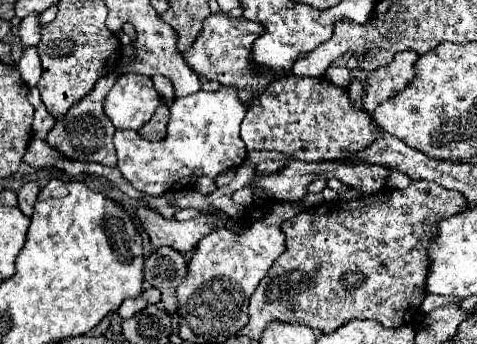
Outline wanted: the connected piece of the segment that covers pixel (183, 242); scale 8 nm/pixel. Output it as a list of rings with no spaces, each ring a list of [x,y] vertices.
[[[139,208],[137,216],[141,218],[141,224],[151,238],[153,250],[159,246],[171,246],[179,252],[191,252],[203,236],[217,228],[215,216],[197,216],[185,222],[177,222],[165,220],[161,214],[149,208]]]

